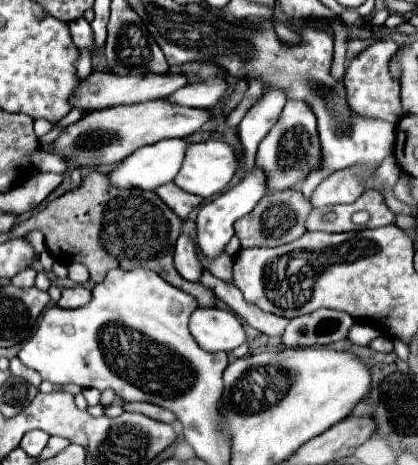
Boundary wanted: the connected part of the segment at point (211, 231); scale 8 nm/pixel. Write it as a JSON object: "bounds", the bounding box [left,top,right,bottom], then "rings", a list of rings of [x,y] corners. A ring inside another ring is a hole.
{"bounds":[197,168,267,258],"rings":[[[253,168],[237,186],[233,186],[231,190],[203,202],[203,206],[199,208],[199,216],[197,216],[197,242],[203,250],[205,256],[209,258],[215,258],[223,252],[225,244],[231,240],[233,236],[233,224],[235,220],[239,220],[241,216],[245,216],[247,212],[251,212],[255,208],[255,204],[267,194],[267,176],[261,168]]]}

